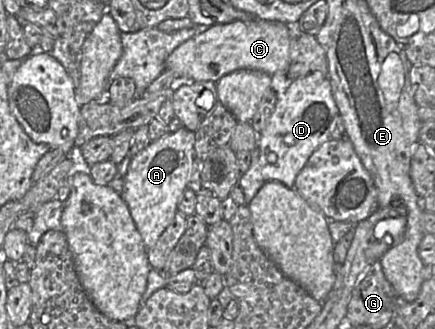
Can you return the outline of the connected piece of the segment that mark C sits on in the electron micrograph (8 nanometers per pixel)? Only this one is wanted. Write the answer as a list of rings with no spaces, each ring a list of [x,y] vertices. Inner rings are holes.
[[[260,18],[215,24],[174,49],[165,61],[165,68],[177,73],[181,78],[214,83],[240,69],[257,70],[271,76],[276,72],[286,74],[290,64],[294,28],[295,25]]]

